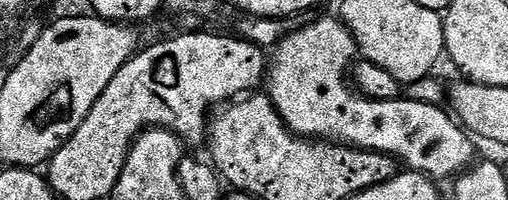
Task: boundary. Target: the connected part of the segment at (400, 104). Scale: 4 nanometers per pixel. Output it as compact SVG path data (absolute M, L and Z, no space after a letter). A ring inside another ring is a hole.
M333 17L310 20L301 30L287 34L272 50L267 65L267 95L273 101L275 111L279 111L285 126L299 137L336 141L339 145L351 145L354 149L386 153L406 170L422 173L437 183L442 183L448 177L456 178L470 168L479 157L473 146L474 138L448 112L445 114L437 105L424 105L421 101L408 99L376 101L354 88L347 74L359 57L357 40L344 21Z

